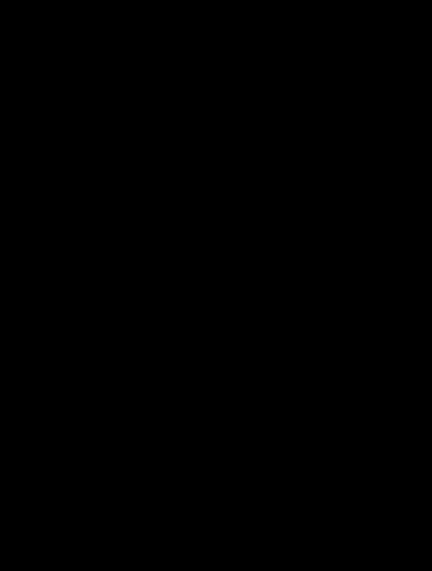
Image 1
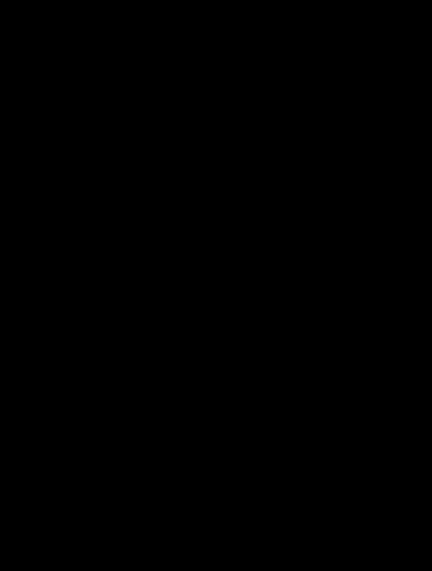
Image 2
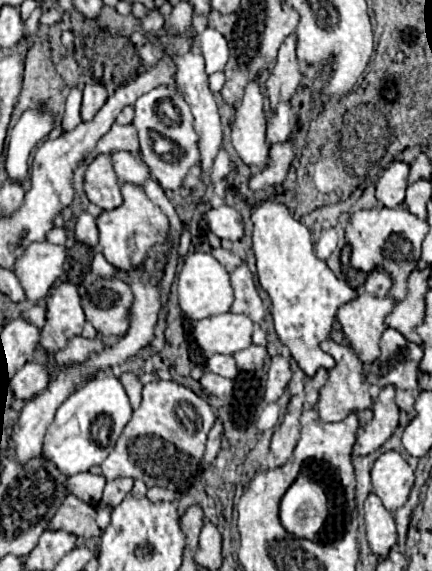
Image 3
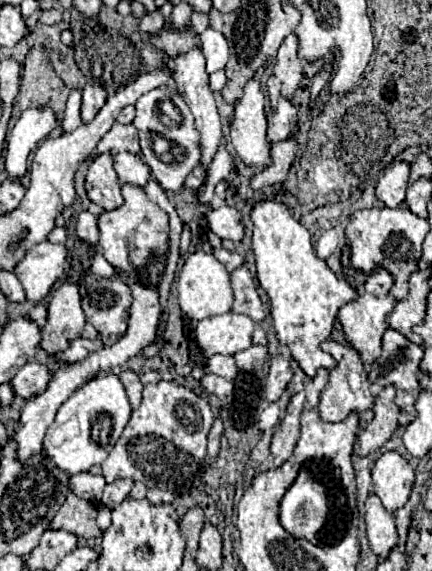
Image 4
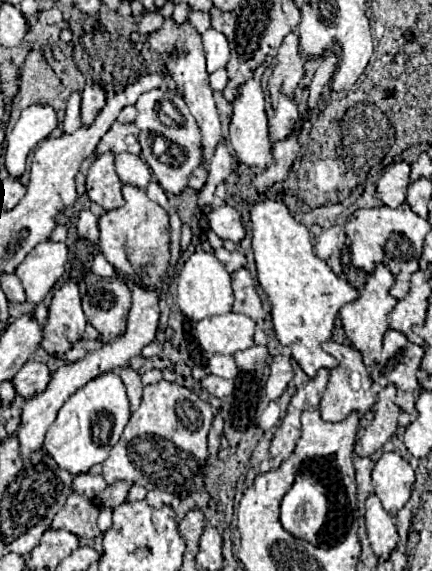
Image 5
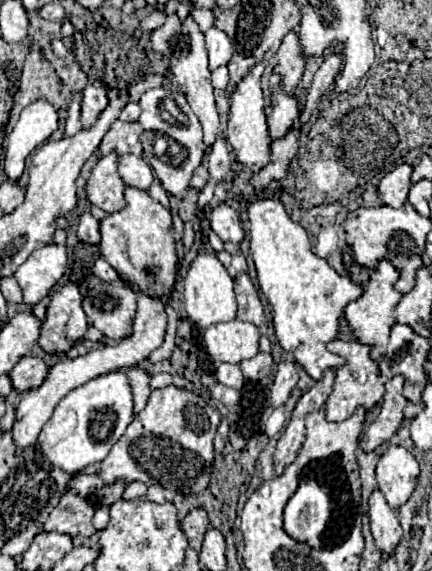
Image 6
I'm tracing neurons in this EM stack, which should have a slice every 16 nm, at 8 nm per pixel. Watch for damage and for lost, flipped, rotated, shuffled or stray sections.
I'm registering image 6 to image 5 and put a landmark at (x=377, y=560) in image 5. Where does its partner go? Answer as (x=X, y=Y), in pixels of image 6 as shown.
(x=380, y=555)

